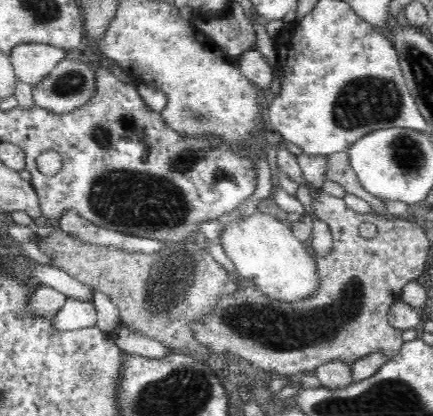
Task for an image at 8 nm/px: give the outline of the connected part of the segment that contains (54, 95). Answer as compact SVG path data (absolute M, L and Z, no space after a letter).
M64 57L33 89L35 105L64 114L82 107L95 92L94 71L78 58Z

